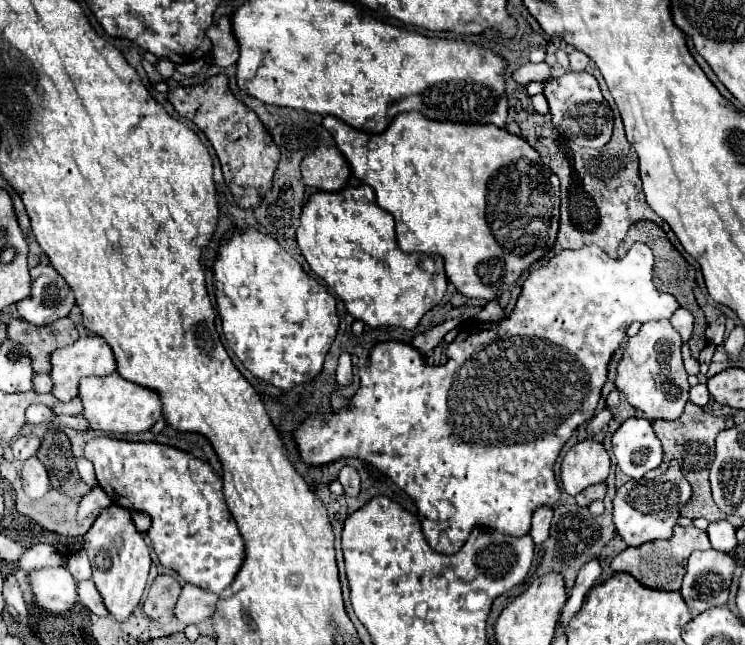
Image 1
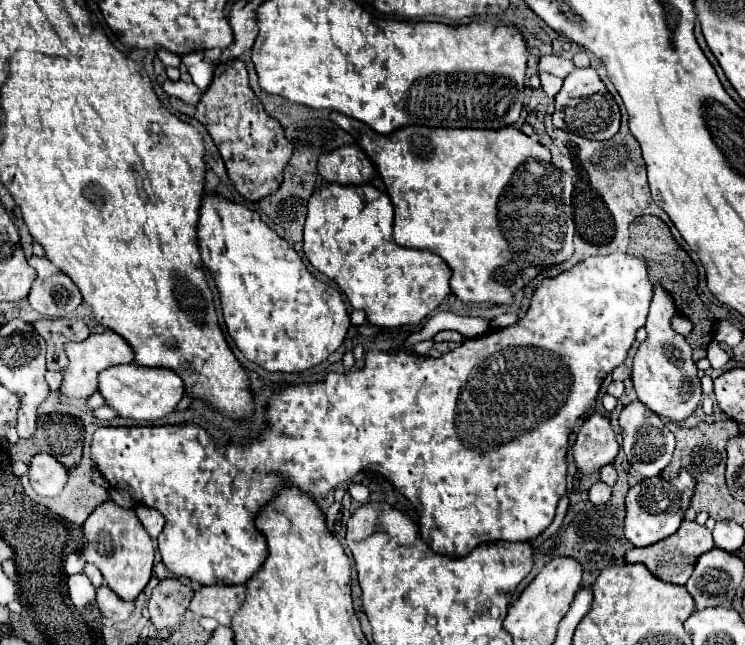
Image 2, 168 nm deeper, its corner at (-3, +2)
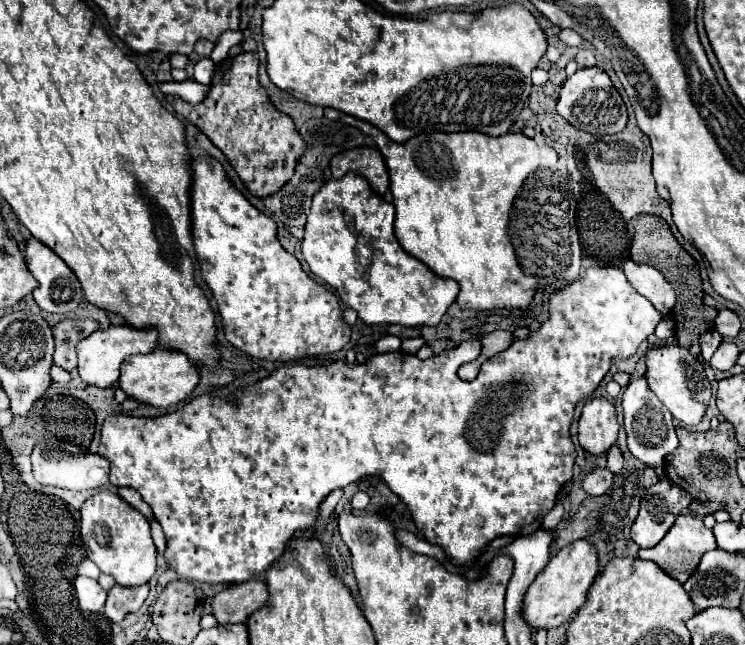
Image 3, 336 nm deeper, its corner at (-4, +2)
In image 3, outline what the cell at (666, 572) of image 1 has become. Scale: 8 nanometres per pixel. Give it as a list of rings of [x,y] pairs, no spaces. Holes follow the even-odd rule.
[[[678,515],[676,521],[674,521],[674,527],[668,531],[668,535],[664,535],[664,539],[656,547],[640,549],[638,557],[658,563],[670,577],[678,579],[680,583],[686,583],[686,579],[698,567],[702,555],[706,551],[712,551],[712,549],[716,549],[716,539],[712,535],[712,529],[708,529],[702,523],[702,517],[698,517],[698,515]]]

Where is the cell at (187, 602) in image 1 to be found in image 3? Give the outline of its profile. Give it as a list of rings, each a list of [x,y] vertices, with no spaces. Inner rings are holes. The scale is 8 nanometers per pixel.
[[[250,579],[220,591],[212,601],[212,613],[220,625],[244,623],[254,611],[264,607],[268,601],[268,587],[262,581]]]

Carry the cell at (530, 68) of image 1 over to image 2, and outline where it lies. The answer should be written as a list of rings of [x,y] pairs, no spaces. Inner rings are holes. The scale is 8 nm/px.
[[[545,55],[545,57],[539,57],[537,69],[539,69],[539,73],[545,71],[545,73],[551,73],[555,77],[564,79],[575,69],[575,66],[573,61],[563,59],[561,55]]]

